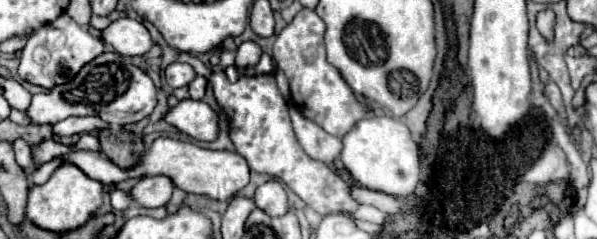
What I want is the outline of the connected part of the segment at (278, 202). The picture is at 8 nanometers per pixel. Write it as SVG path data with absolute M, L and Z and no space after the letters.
M270 180L266 184L262 184L256 190L254 196L254 204L258 208L262 208L268 216L282 216L288 212L288 196L284 192L284 186L276 180Z

